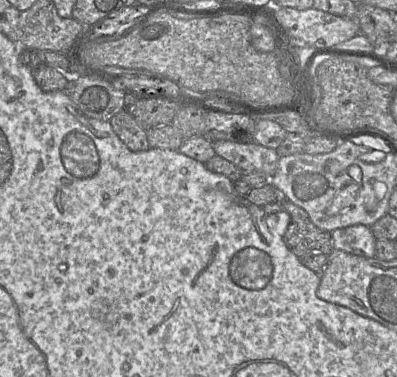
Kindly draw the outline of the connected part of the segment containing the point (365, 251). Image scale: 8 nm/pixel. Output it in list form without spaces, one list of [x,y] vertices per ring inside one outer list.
[[[358,224],[331,232],[333,248],[350,254],[373,258],[376,256],[376,238],[369,227]]]

